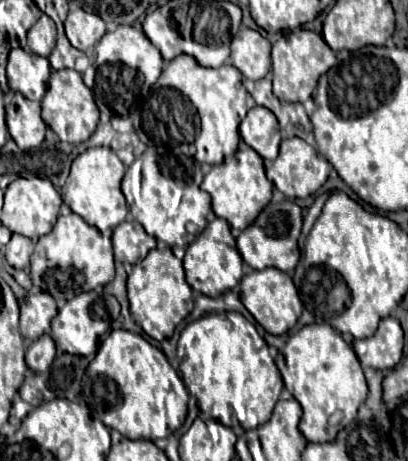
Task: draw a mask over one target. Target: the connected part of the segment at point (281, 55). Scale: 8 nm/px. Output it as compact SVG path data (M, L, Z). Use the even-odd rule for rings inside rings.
M304 28L290 32L288 36L282 36L272 46L274 94L286 102L306 102L312 96L314 88L318 86L318 78L326 74L334 64L336 64L336 56L320 34ZM322 48L324 48L324 56L322 56Z

